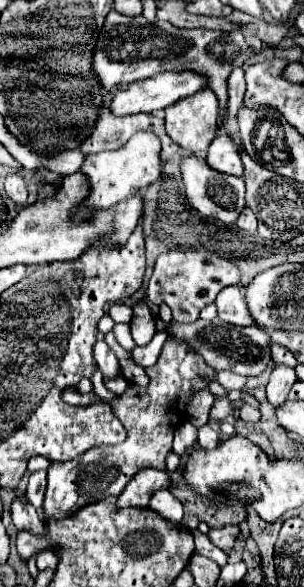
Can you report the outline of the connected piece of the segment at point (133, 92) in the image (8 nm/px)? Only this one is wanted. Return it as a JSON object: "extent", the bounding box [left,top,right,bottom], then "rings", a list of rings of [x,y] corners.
{"extent":[111,70,209,116],"rings":[[[181,70],[181,72],[159,72],[151,78],[145,78],[145,80],[137,80],[125,88],[121,88],[113,102],[111,102],[111,110],[113,114],[117,116],[127,116],[127,114],[139,114],[139,112],[155,112],[155,110],[163,110],[191,94],[197,94],[201,90],[209,88],[209,82],[207,82],[207,76],[199,74],[199,72],[187,72],[187,70]]]}

